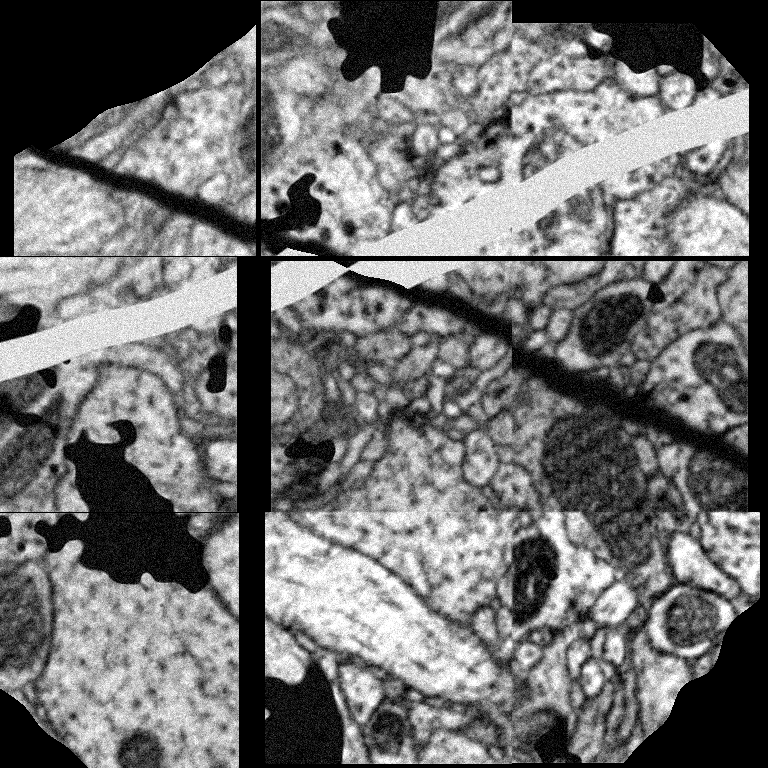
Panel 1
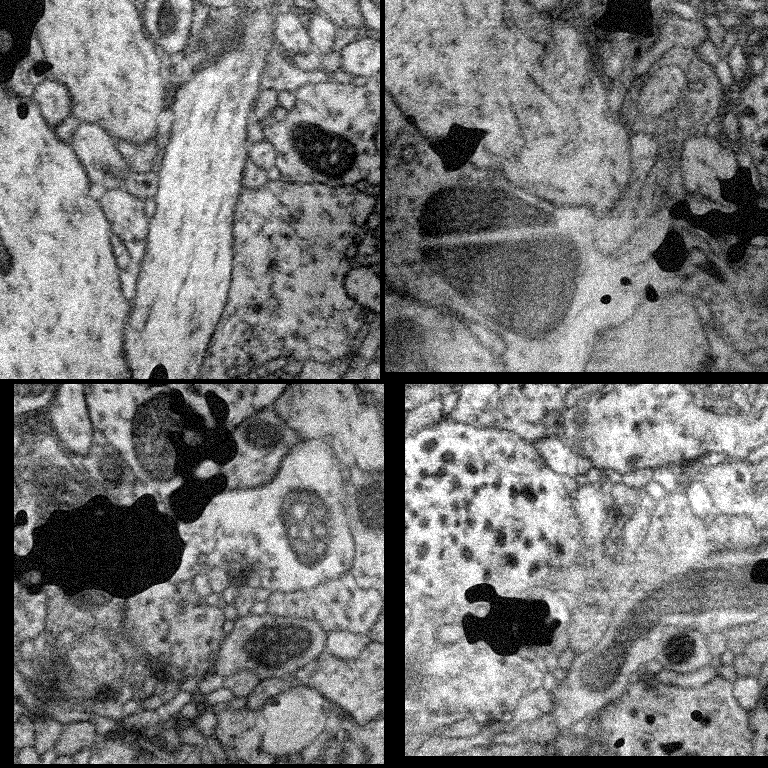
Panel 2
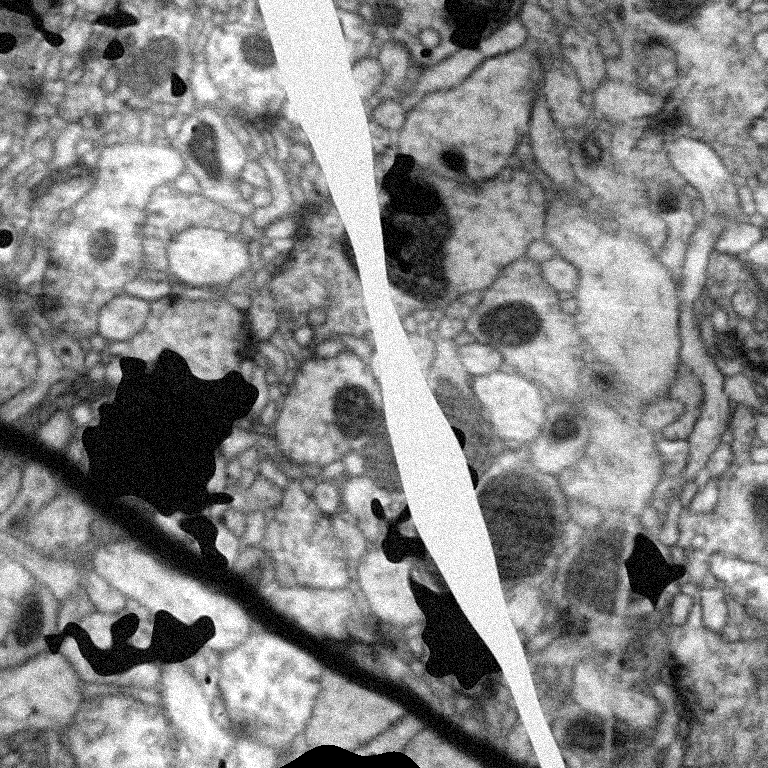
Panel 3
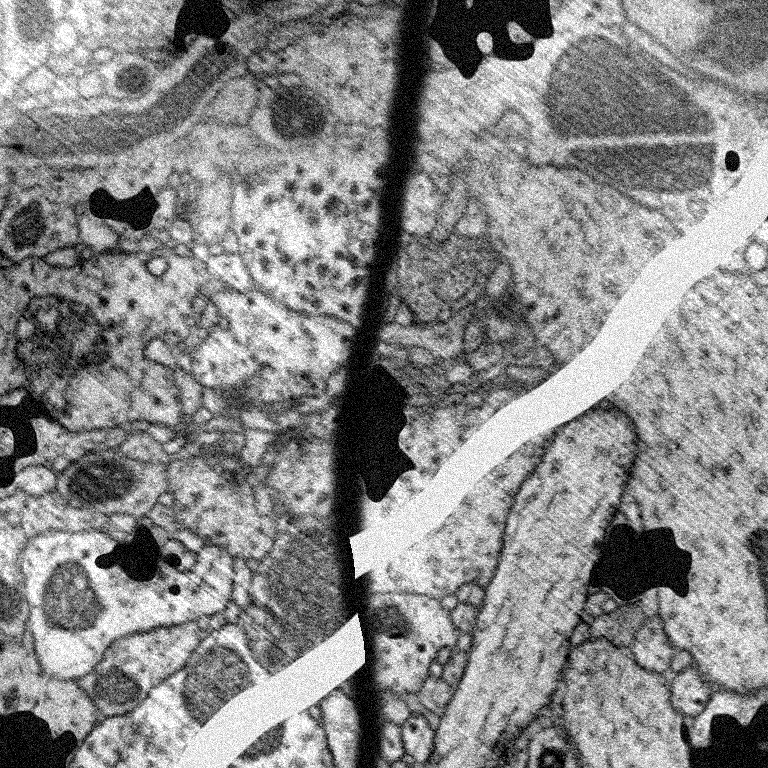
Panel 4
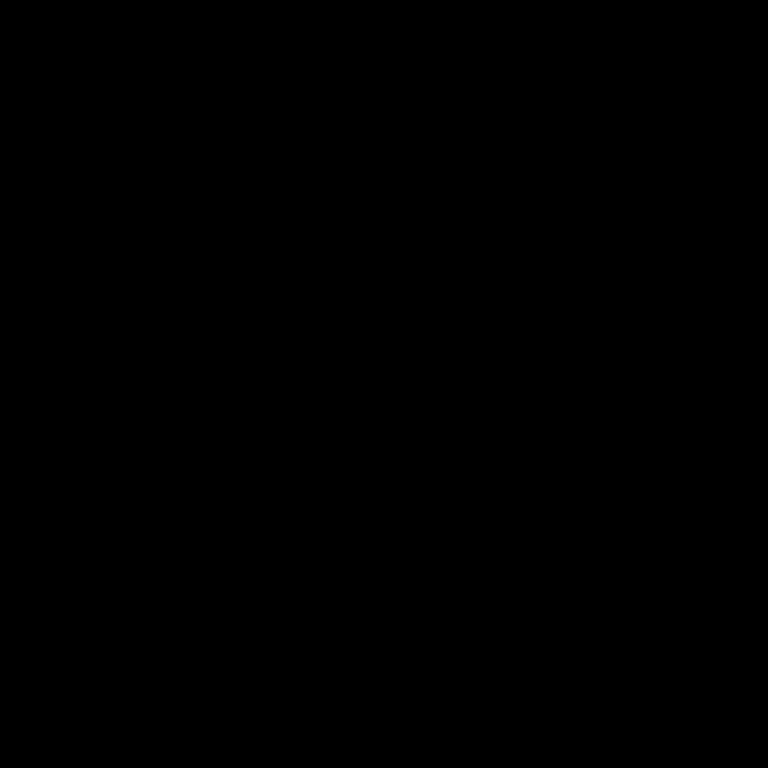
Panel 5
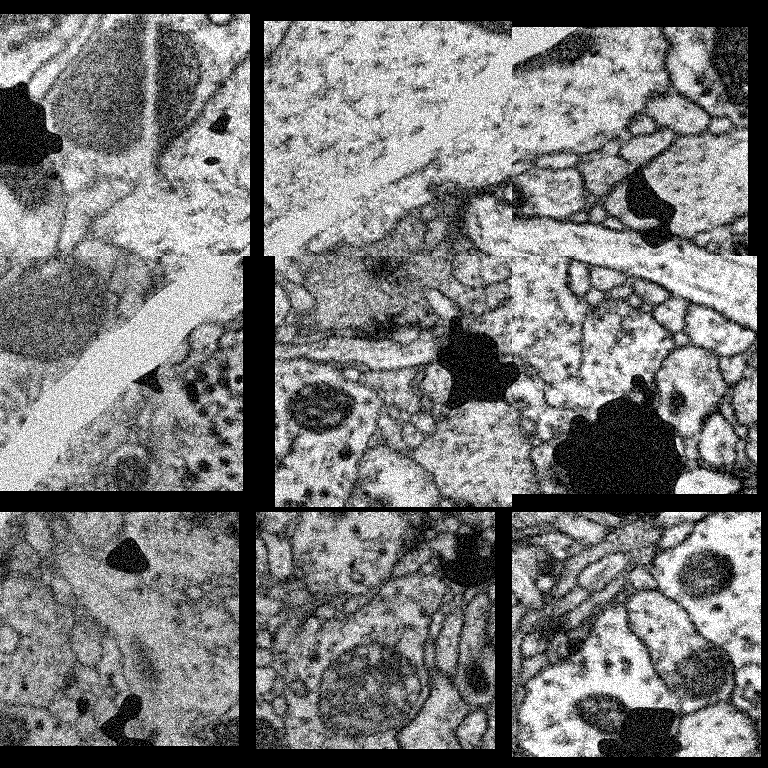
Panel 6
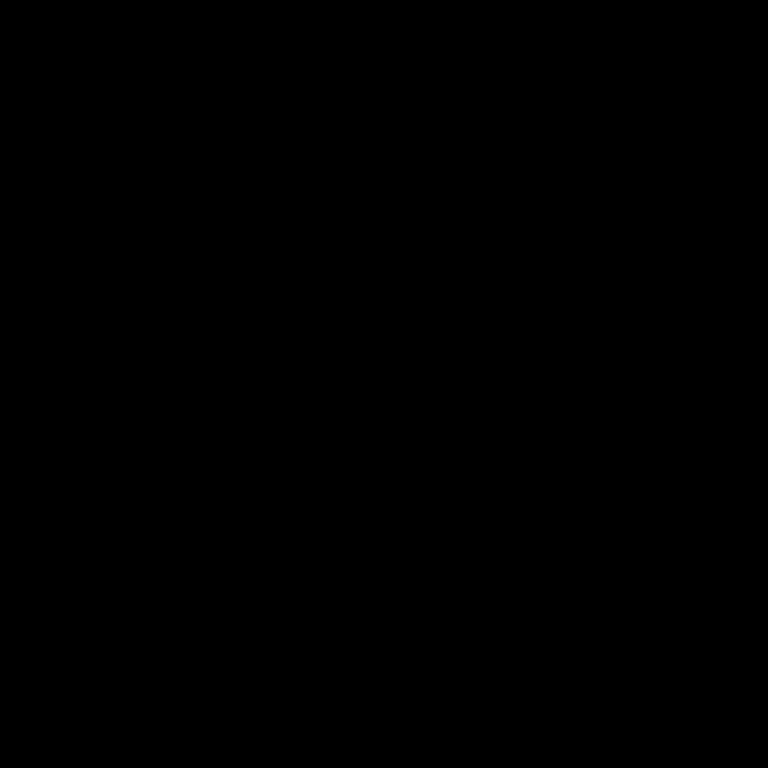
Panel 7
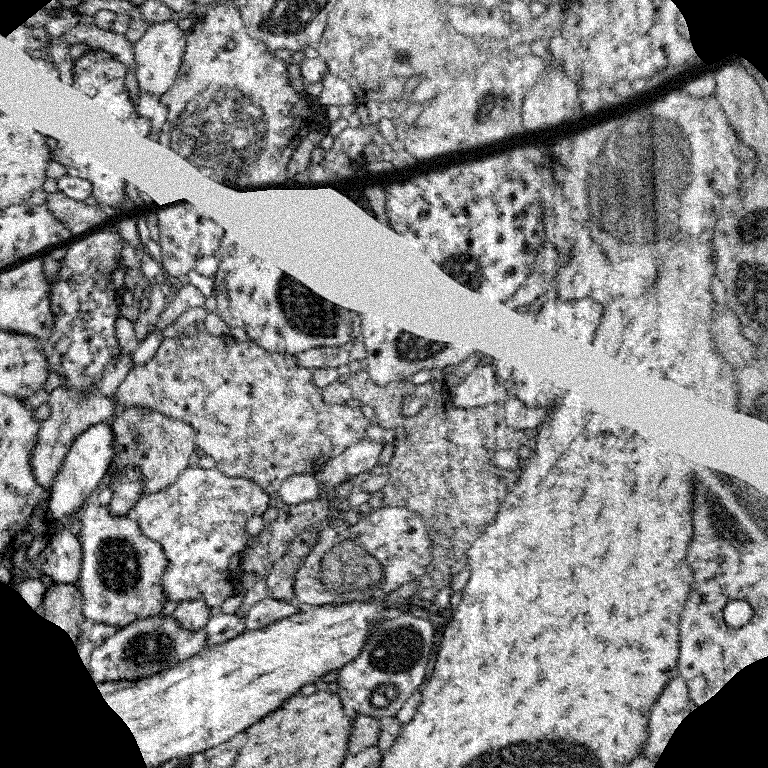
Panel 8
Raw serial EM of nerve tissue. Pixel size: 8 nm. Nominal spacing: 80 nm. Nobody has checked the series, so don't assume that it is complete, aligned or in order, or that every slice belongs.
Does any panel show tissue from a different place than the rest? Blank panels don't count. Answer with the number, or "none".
3

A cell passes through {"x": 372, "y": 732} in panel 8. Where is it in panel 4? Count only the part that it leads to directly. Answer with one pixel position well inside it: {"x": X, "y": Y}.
{"x": 618, "y": 627}

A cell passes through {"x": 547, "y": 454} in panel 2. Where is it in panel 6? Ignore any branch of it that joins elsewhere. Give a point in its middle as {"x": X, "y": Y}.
{"x": 281, "y": 556}

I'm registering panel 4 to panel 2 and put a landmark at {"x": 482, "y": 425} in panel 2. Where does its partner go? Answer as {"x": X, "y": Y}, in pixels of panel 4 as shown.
{"x": 324, "y": 317}

